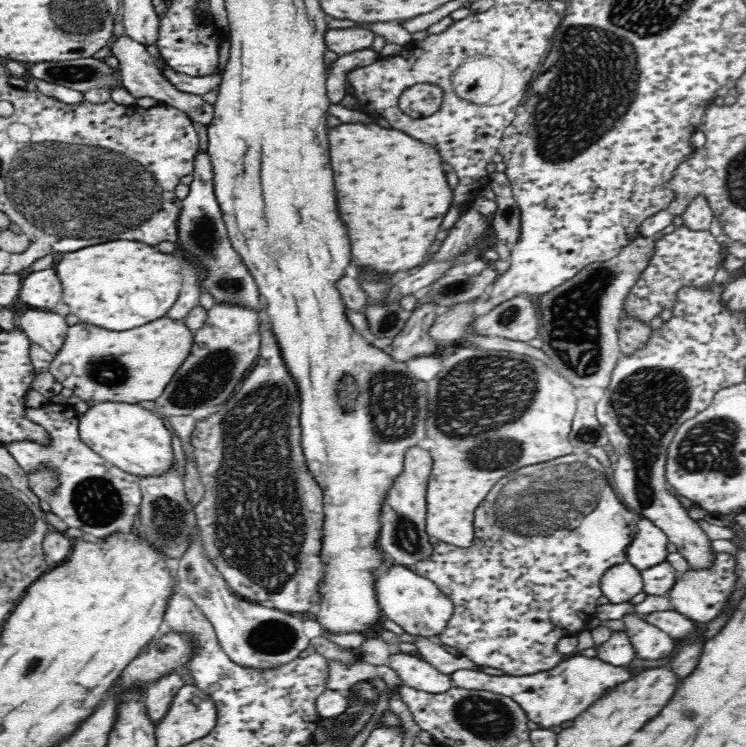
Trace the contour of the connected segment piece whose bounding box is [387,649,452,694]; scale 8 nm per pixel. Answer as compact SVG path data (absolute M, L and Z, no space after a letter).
M397 649L388 658L387 664L398 672L398 677L406 686L432 694L446 692L452 686L449 675L442 674L416 654L404 653Z

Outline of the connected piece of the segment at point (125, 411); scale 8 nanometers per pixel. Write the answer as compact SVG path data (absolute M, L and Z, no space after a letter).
M103 402L90 406L80 415L78 423L80 441L112 465L143 477L157 475L169 468L172 454L172 431L165 419L140 404Z

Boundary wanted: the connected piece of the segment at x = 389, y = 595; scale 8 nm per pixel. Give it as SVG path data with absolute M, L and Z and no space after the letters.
M392 563L390 568L378 577L376 596L384 618L402 626L404 632L412 636L436 639L448 628L448 622L454 614L454 601L442 593L434 582L398 564Z

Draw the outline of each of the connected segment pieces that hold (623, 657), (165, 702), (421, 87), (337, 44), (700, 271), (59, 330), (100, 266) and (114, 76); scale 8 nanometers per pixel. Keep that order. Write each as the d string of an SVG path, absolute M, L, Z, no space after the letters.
M626 629L614 631L606 642L596 646L597 657L614 666L627 666L636 658L636 649L630 642Z
M176 672L168 674L168 676L156 680L152 686L148 686L144 696L145 708L147 717L155 727L160 726L162 718L166 718L166 712L174 700L175 694L178 694L178 690L182 686L184 686L184 682Z
M414 84L399 98L399 107L415 119L423 119L438 110L442 91L431 84Z
M360 27L328 29L325 34L325 45L327 50L339 57L346 56L350 52L371 47L375 35Z
M685 226L674 230L671 234L658 237L638 280L632 285L622 306L621 319L624 321L638 321L650 327L652 320L661 317L663 312L673 312L678 305L680 290L697 288L710 290L714 286L714 275L721 268L722 260L728 254L716 243L716 239L708 230L694 232Z
M30 309L17 316L17 328L27 335L30 342L56 354L64 344L69 326L64 317L52 311Z
M114 240L98 246L88 246L78 252L63 253L55 268L62 287L61 302L70 306L70 312L86 324L102 326L108 330L128 330L152 322L174 306L182 286L180 264L172 254L158 252L156 248L144 242L132 240Z
M95 57L36 62L29 74L46 84L63 86L82 95L92 90L106 89L112 92L125 88L124 77L117 63Z

